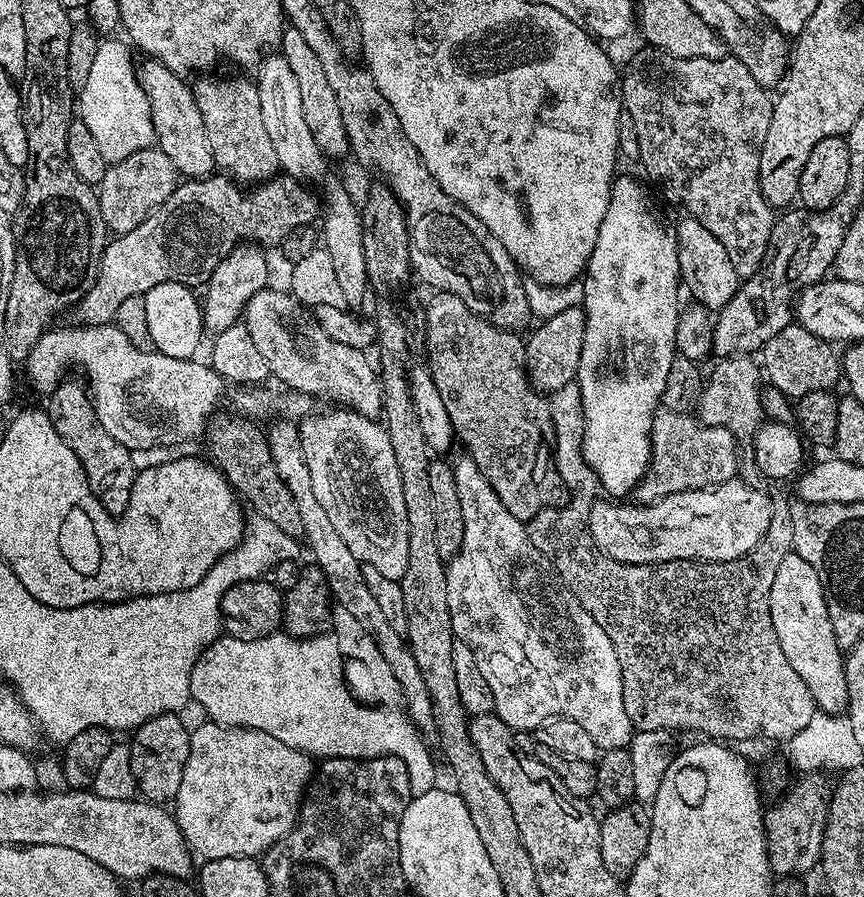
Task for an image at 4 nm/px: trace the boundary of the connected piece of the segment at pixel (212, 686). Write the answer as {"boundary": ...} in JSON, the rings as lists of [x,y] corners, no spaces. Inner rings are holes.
{"boundary":[[[278,631],[273,636],[267,636],[266,638],[243,640],[242,638],[234,638],[233,636],[224,634],[210,644],[201,656],[197,658],[196,665],[193,666],[193,672],[190,674],[189,694],[195,703],[198,702],[204,707],[204,712],[208,715],[205,717],[209,721],[224,724],[227,728],[257,728],[266,734],[270,734],[270,738],[278,738],[278,742],[284,742],[286,746],[290,746],[299,752],[306,752],[313,758],[331,758],[334,756],[341,756],[347,760],[366,760],[369,756],[393,756],[394,758],[402,758],[402,762],[406,764],[406,770],[410,774],[410,786],[412,787],[413,796],[421,796],[429,792],[431,788],[437,787],[436,764],[432,761],[431,754],[424,749],[423,742],[420,741],[421,733],[413,727],[407,715],[403,711],[379,712],[376,708],[363,708],[348,693],[348,688],[344,685],[344,667],[346,667],[346,664],[338,650],[338,642],[335,636],[331,634],[325,634],[325,636],[320,636],[321,634],[308,634],[303,638],[297,638],[292,634],[287,634],[288,636],[284,635],[285,633],[283,631]]]}

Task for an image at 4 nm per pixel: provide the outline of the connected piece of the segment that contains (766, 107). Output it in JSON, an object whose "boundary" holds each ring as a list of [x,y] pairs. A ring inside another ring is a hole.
{"boundary":[[[644,46],[641,49],[641,52],[633,54],[628,69],[625,72],[623,69],[618,91],[623,111],[626,113],[627,119],[628,116],[632,119],[632,128],[636,131],[636,144],[640,147],[640,164],[644,167],[643,175],[649,181],[656,176],[651,183],[657,189],[661,188],[664,191],[665,198],[681,204],[687,215],[702,222],[702,226],[706,226],[706,230],[710,230],[710,234],[714,234],[714,238],[718,238],[718,242],[722,242],[722,246],[726,246],[726,254],[730,254],[730,262],[734,262],[734,270],[740,277],[755,277],[766,263],[766,250],[770,242],[770,234],[777,222],[772,205],[764,199],[760,189],[760,155],[762,154],[762,142],[766,142],[766,130],[770,130],[773,97],[770,95],[769,89],[754,82],[754,74],[750,74],[750,70],[746,70],[746,66],[742,66],[742,62],[738,62],[731,54],[722,56],[718,60],[714,58],[678,58],[674,54],[658,52],[651,46]]]}

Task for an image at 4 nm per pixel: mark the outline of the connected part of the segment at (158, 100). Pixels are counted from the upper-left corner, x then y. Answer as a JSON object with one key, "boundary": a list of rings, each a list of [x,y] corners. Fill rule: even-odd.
{"boundary":[[[151,58],[139,65],[145,92],[152,111],[152,131],[155,143],[174,162],[177,173],[184,178],[203,178],[213,175],[214,165],[210,154],[210,142],[206,142],[206,126],[202,122],[202,110],[198,110],[189,81],[181,78],[166,66]]]}

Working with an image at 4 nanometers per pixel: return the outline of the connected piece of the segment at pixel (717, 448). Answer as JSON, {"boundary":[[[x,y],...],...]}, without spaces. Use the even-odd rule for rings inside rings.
{"boundary":[[[669,408],[657,409],[651,424],[651,462],[649,472],[630,494],[633,503],[638,506],[655,504],[661,498],[690,489],[711,488],[716,484],[733,479],[737,475],[738,450],[735,433],[724,427],[712,427],[704,424],[699,417],[691,413],[672,411]]]}

